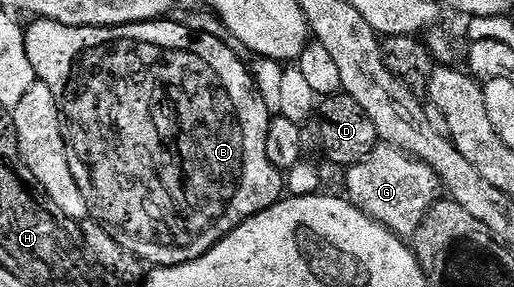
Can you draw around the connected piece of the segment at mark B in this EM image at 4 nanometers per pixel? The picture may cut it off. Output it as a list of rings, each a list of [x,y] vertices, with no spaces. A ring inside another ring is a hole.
[[[45,18],[35,19],[33,23],[31,28],[25,29],[28,62],[32,62],[35,77],[46,84],[56,98],[58,117],[62,123],[62,140],[66,144],[72,178],[76,178],[76,186],[80,186],[80,194],[84,194],[88,202],[93,223],[112,234],[112,238],[116,238],[124,250],[150,266],[171,268],[177,264],[187,264],[212,250],[245,220],[268,210],[283,199],[283,173],[272,166],[272,162],[268,162],[266,139],[272,117],[264,98],[258,93],[247,61],[238,57],[227,41],[204,32],[193,32],[177,19],[174,21],[174,18],[145,20],[143,24],[119,24],[117,28],[91,29],[68,26]]]

